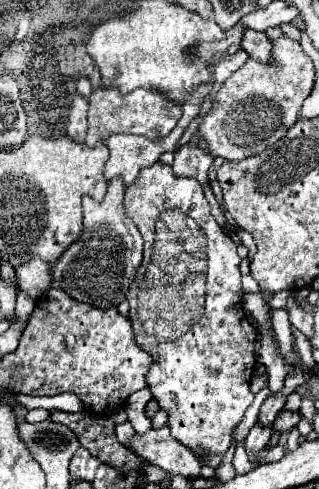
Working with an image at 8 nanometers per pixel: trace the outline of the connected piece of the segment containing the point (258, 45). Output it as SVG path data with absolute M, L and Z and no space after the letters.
M249 30L245 36L243 36L243 50L257 62L269 62L271 60L271 54L273 54L273 42L271 38L265 34L265 32L255 32L255 30Z

